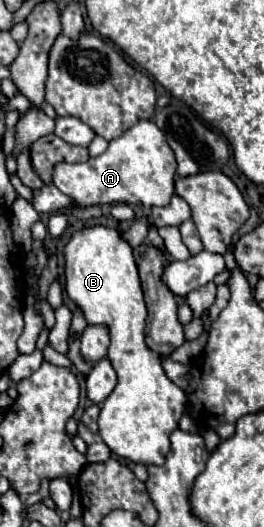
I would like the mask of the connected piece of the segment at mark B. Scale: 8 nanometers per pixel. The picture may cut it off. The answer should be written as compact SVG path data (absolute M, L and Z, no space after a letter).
M91 225L77 229L65 245L63 289L81 309L87 325L105 325L111 335L109 361L117 373L117 385L101 403L99 437L123 459L161 465L169 451L169 435L177 429L185 411L185 391L179 389L163 369L163 359L145 345L145 299L131 245L123 239L119 225Z

